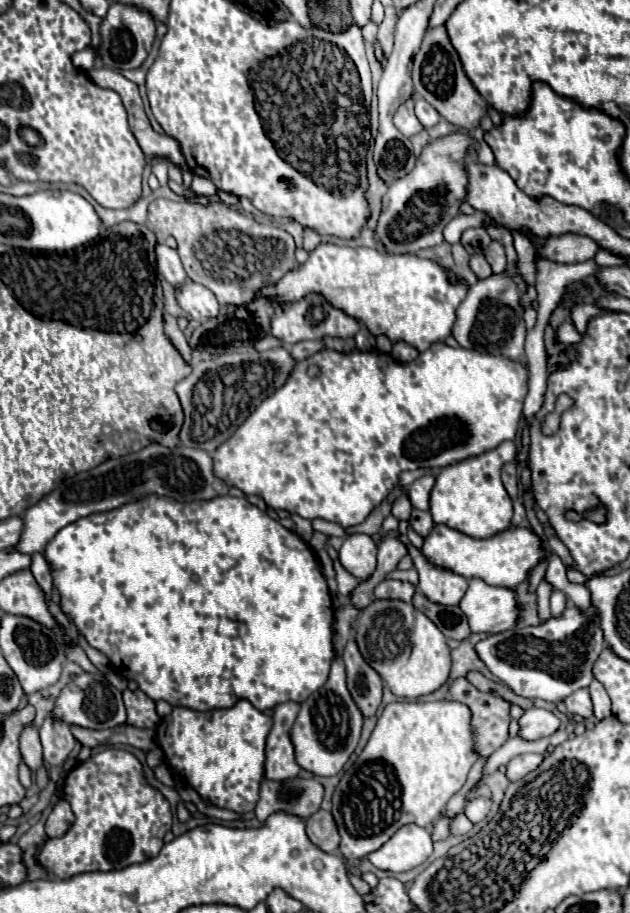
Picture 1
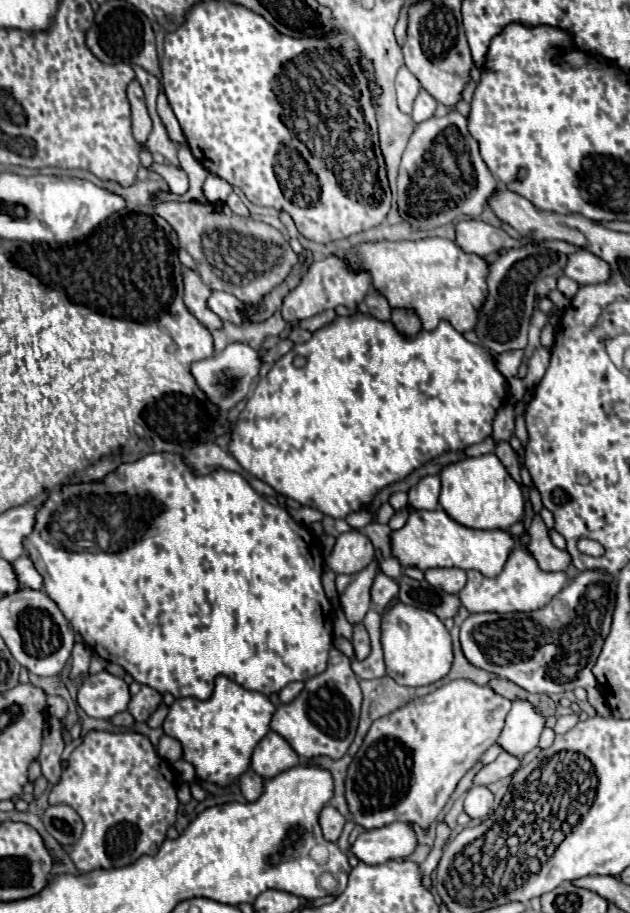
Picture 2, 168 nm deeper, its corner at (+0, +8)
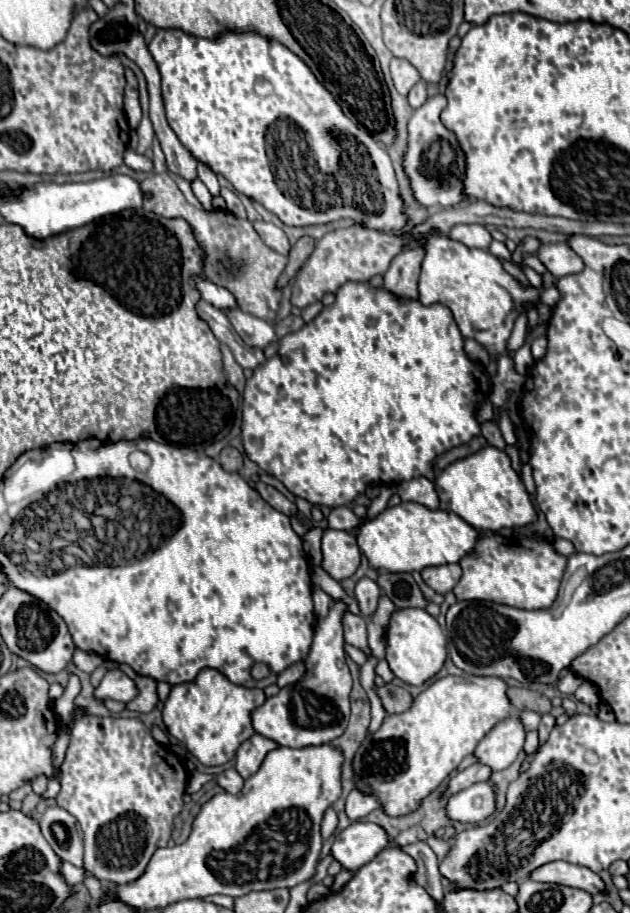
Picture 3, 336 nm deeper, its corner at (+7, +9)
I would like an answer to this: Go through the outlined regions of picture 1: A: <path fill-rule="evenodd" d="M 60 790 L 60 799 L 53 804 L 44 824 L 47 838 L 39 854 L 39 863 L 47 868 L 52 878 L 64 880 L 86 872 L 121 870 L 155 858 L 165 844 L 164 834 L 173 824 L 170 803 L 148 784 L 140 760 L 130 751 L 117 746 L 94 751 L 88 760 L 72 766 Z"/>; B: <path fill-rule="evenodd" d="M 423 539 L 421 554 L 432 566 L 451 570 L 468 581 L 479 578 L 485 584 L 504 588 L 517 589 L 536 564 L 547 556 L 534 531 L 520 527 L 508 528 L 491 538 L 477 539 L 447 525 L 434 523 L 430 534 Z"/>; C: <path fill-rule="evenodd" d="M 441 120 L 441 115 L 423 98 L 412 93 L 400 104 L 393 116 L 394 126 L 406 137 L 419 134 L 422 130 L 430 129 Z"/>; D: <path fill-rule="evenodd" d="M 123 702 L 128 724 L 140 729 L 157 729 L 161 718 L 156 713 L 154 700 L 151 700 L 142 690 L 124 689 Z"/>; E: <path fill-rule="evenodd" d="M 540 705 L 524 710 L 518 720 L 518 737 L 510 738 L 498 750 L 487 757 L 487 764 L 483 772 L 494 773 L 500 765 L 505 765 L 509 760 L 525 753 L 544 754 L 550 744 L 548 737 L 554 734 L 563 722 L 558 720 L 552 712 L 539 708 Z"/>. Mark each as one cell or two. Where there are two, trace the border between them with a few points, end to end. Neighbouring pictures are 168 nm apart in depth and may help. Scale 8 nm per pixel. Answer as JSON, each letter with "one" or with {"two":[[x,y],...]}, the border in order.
{"A":{"two":[[60,798],[69,805],[74,819],[61,837],[46,838]]},"B":"one","C":{"two":[[418,98],[414,105],[414,113],[423,129]]},"D":"one","E":{"two":[[518,736],[526,740],[547,737]]}}

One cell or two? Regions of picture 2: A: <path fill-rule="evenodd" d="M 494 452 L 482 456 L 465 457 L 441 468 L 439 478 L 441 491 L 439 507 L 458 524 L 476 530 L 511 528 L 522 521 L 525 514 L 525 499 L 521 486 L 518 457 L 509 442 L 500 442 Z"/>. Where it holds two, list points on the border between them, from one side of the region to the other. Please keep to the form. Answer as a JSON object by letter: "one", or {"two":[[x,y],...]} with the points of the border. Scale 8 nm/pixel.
{"A":{"two":[[494,452],[507,473],[520,487]]}}

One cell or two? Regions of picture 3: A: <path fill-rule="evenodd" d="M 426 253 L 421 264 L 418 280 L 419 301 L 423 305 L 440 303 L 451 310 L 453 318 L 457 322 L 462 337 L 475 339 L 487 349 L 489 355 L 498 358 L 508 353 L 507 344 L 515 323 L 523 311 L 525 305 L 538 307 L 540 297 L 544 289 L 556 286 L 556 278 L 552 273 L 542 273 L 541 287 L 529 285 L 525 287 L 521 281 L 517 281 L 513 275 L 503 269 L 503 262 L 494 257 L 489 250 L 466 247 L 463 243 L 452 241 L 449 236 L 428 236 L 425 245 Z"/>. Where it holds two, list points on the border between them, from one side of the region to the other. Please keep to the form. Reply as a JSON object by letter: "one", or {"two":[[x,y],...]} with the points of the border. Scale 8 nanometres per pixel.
{"A":"one"}

